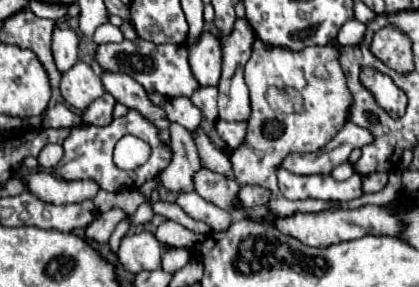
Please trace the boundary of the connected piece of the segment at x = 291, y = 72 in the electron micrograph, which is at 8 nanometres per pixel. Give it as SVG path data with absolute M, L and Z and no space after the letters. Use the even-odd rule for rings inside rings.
M255 40L253 54L245 64L245 84L251 92L251 118L245 142L231 152L231 164L235 180L243 184L259 184L279 196L279 184L275 180L275 168L283 158L293 152L317 152L321 150L345 124L347 110L351 106L351 94L347 90L345 74L339 66L337 46L311 46L301 52L285 48L267 50L261 40ZM275 86L279 90L293 88L303 98L303 110L293 114L277 112L267 102L267 90Z

